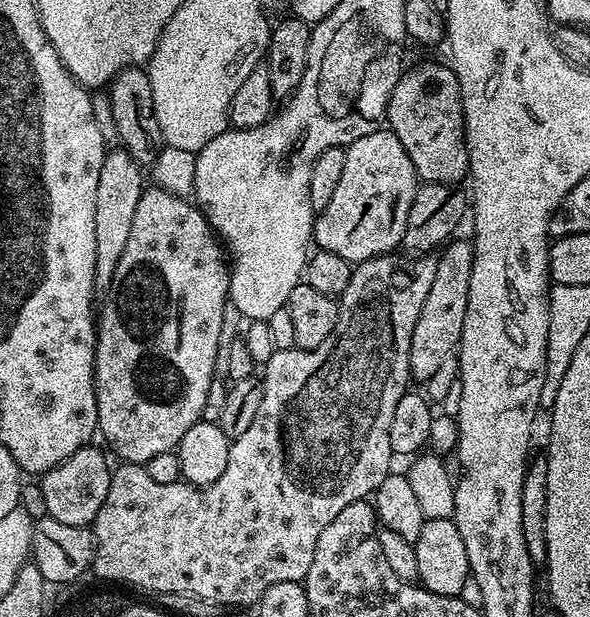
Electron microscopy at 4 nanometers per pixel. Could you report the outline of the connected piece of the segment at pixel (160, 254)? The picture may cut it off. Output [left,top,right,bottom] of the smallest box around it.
[94,186,230,466]

